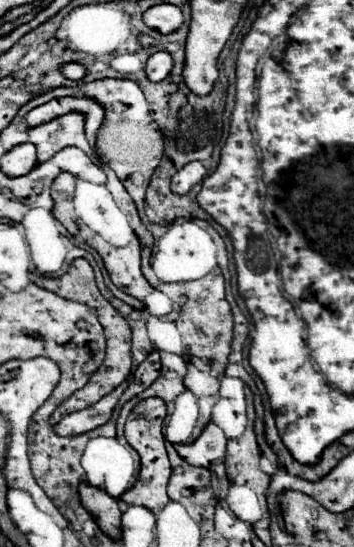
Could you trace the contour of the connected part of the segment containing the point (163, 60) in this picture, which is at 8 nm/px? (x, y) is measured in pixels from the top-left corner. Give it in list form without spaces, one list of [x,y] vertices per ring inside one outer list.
[[[157,52],[153,54],[149,60],[147,60],[147,66],[145,66],[145,74],[151,82],[161,82],[163,78],[167,78],[167,74],[171,72],[173,68],[173,60],[171,60],[171,54],[167,52]]]

